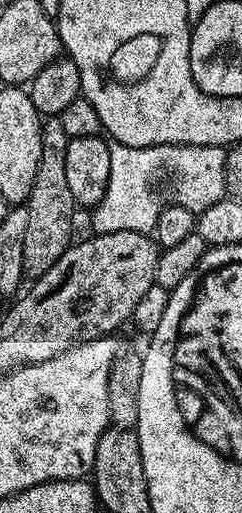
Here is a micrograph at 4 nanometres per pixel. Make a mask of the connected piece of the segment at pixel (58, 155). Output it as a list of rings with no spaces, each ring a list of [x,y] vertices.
[[[57,117],[46,118],[42,126],[41,162],[38,163],[33,191],[25,202],[28,229],[25,230],[22,267],[24,274],[31,279],[38,279],[49,271],[73,243],[73,221],[77,212],[73,193],[66,180],[65,158],[70,137],[65,135]]]

